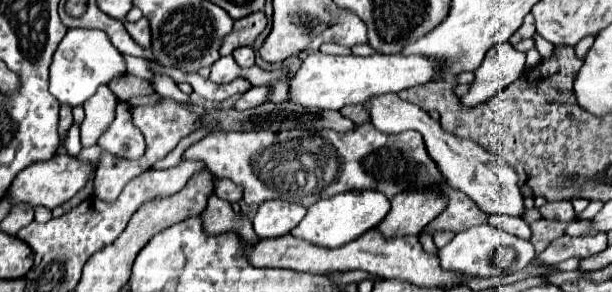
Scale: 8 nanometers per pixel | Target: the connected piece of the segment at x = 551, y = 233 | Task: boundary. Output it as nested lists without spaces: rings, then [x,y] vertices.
[[[544,218],[533,222],[530,224],[533,230],[533,236],[530,241],[535,246],[536,257],[533,260],[535,264],[543,264],[543,262],[539,262],[537,256],[545,250],[545,248],[553,241],[555,238],[561,237],[564,234],[564,230],[570,224],[570,222],[566,223],[558,223],[551,222]]]

